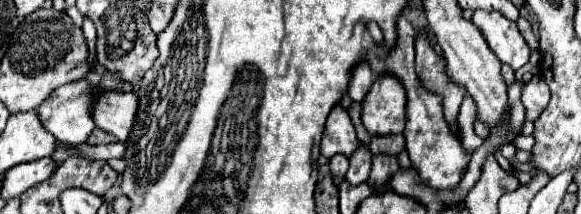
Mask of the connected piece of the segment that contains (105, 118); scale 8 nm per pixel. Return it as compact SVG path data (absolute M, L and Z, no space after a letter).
M99 89L97 101L93 103L95 127L115 135L119 141L129 137L135 113L137 113L137 95L133 91L111 91Z

